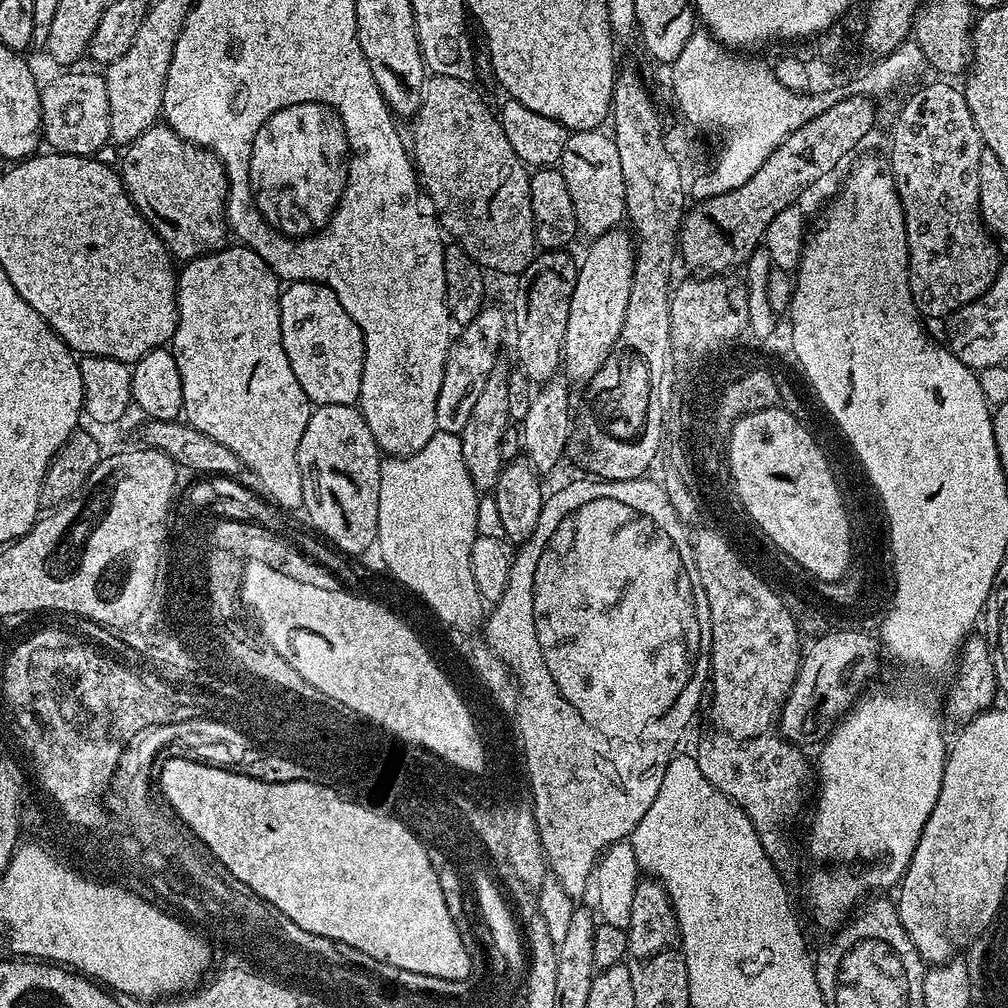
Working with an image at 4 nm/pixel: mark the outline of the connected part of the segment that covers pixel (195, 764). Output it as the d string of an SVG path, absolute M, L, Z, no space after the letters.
M177 755L164 765L161 763L160 772L158 768L159 789L170 807L174 811L180 808L184 811L184 817L192 820L194 826L198 826L201 836L208 839L218 862L226 866L234 877L250 886L250 890L256 892L258 896L278 906L278 910L282 910L286 918L298 922L302 930L310 930L314 934L322 934L326 938L345 943L346 946L354 946L354 950L362 950L362 954L370 954L370 958L389 963L390 966L398 966L402 970L410 970L414 974L426 974L444 981L466 979L473 975L474 956L468 953L468 948L464 945L459 930L456 929L457 921L446 906L436 867L429 862L426 850L415 832L403 820L396 819L395 815L385 814L367 803L346 800L334 790L313 781L284 781L281 784L272 784L270 781L244 776L240 771L229 770L215 763Z

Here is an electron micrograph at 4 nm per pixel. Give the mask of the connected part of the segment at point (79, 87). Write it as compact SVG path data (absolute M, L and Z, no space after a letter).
M68 70L65 76L60 76L57 80L52 80L47 85L46 83L43 85L41 94L40 94L40 130L42 133L42 140L43 143L46 145L49 144L47 147L49 149L63 152L66 156L90 156L95 157L97 155L96 152L99 150L100 147L103 146L105 143L106 145L109 143L110 140L110 102L106 98L106 82L104 81L103 75L97 74L96 76L92 72L72 72L76 70Z

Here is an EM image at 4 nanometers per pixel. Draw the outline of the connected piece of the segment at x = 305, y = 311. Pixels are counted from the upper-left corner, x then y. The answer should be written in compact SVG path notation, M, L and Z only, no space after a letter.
M315 280L289 283L280 294L280 321L286 358L290 358L294 378L298 378L298 386L306 390L306 398L316 406L355 405L362 386L364 335L358 322L346 314L334 290Z

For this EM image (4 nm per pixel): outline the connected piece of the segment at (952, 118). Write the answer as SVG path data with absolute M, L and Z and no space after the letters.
M940 83L944 84L917 87L897 114L896 125L892 128L890 167L904 207L908 235L908 281L916 309L924 318L947 318L956 309L975 302L996 280L1002 263L1000 248L996 245L999 243L990 235L984 226L984 219L980 217L978 158L982 158L984 142L978 134L978 126L974 126L963 91L952 85L955 83Z

